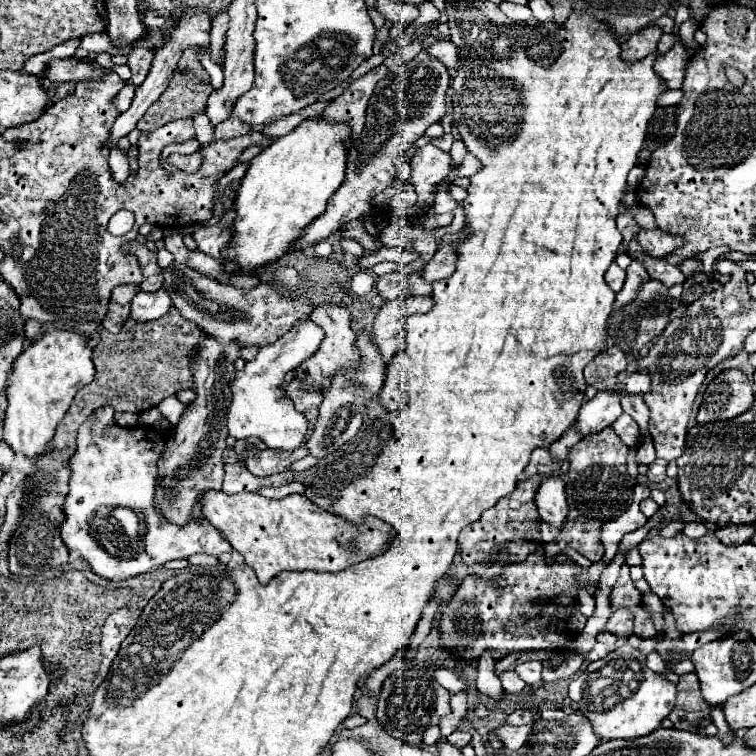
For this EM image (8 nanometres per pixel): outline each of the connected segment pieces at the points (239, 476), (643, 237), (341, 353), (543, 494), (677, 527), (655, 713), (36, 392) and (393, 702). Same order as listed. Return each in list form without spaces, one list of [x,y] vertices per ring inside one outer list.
[[[230,463],[224,469],[226,469],[226,477],[224,477],[222,489],[226,493],[258,491],[260,487],[266,487],[266,485],[278,487],[278,485],[284,485],[288,481],[288,471],[278,473],[278,475],[272,475],[272,477],[256,477],[244,465],[238,465],[238,463]]]
[[[652,229],[652,231],[640,231],[638,233],[638,245],[642,247],[642,251],[650,257],[662,257],[670,251],[676,251],[678,249],[678,237],[674,235],[666,235],[658,229]]]
[[[334,301],[320,303],[320,305],[314,307],[314,311],[312,311],[310,317],[314,317],[314,321],[318,325],[322,325],[326,337],[322,341],[322,347],[310,359],[306,359],[306,363],[302,363],[296,369],[296,373],[302,377],[302,381],[314,385],[314,389],[322,389],[324,391],[330,385],[330,379],[332,379],[334,371],[342,369],[344,365],[358,363],[358,351],[354,351],[356,333],[350,327],[350,309],[346,305],[340,305],[340,303],[334,303]]]
[[[562,479],[542,481],[542,487],[538,489],[536,503],[538,503],[538,509],[540,509],[542,521],[546,521],[546,523],[550,523],[558,529],[564,527],[566,517],[568,517],[568,503],[566,503]]]
[[[672,519],[672,521],[668,521],[664,527],[662,527],[662,535],[678,535],[678,533],[682,533],[682,529],[686,527],[686,521],[684,519]]]
[[[642,665],[642,681],[638,683],[636,691],[626,697],[620,699],[618,705],[614,705],[612,709],[602,709],[602,711],[584,711],[584,715],[594,723],[594,731],[602,741],[610,741],[610,739],[634,739],[634,737],[642,737],[652,733],[654,729],[660,727],[662,719],[668,717],[668,713],[674,707],[674,699],[676,699],[676,685],[672,681],[666,679],[664,673],[654,673],[650,671],[646,665]]]
[[[48,331],[42,339],[34,341],[22,355],[14,361],[14,375],[10,377],[8,387],[8,409],[4,419],[4,441],[14,453],[22,453],[28,459],[38,459],[46,453],[48,443],[52,441],[58,423],[68,413],[74,395],[80,387],[88,385],[94,379],[94,363],[92,363],[92,347],[84,335],[74,331]]]
[[[438,663],[414,665],[386,677],[380,697],[378,697],[378,709],[376,709],[376,719],[384,727],[386,733],[390,733],[392,737],[408,745],[420,747],[424,731],[430,725],[438,725],[440,717],[450,713],[450,691],[446,691],[432,677],[432,673],[438,669],[442,669]]]

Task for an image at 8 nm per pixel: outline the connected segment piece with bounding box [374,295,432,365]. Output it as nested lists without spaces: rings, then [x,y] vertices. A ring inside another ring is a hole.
[[[412,295],[404,299],[384,301],[377,308],[374,319],[374,345],[378,347],[386,365],[398,351],[402,351],[406,339],[406,318],[411,314],[426,313],[430,311],[430,307],[430,297]]]

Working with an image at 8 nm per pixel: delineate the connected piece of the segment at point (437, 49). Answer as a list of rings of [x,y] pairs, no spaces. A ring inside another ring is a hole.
[[[436,39],[432,45],[426,45],[424,51],[432,57],[436,57],[438,61],[442,61],[442,65],[446,69],[450,69],[450,73],[454,69],[458,69],[458,51],[454,47],[452,41],[444,41],[444,39]]]

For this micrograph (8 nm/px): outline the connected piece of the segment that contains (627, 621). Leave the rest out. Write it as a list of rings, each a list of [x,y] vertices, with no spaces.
[[[619,608],[611,615],[605,630],[610,631],[610,633],[616,633],[618,637],[624,637],[624,635],[631,635],[633,622],[633,614],[629,610]]]

